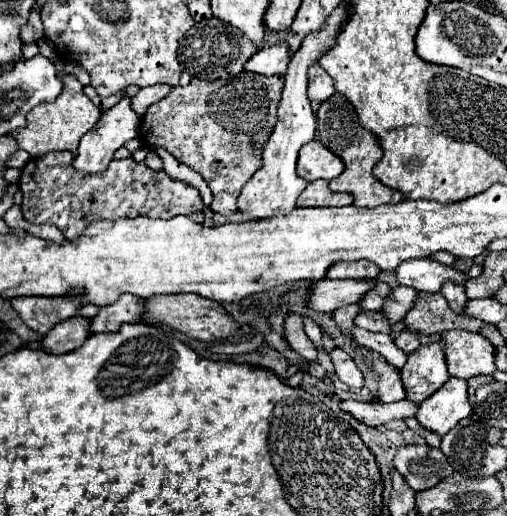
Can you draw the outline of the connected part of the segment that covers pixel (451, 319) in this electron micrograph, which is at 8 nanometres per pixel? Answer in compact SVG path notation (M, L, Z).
M419 292L415 298L413 308L405 316L405 324L413 332L425 332L425 334L441 334L447 330L467 330L467 332L481 332L487 322L481 322L471 316L455 314L443 294L431 294L431 292Z

